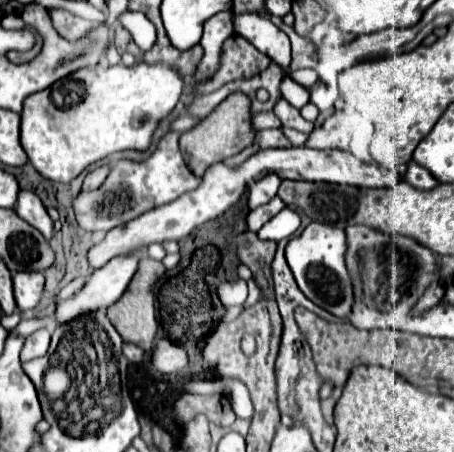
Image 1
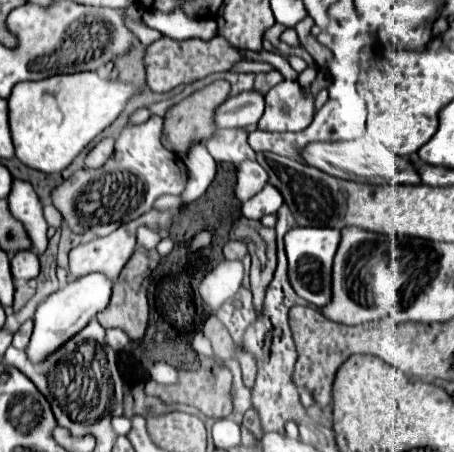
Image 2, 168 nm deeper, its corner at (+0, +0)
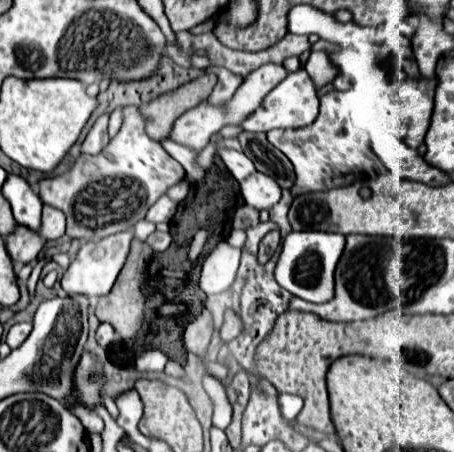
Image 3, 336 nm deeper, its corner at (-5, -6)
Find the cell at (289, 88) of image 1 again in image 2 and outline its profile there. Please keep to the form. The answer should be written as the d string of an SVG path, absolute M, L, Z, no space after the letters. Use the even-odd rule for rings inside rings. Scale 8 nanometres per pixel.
M242 62L240 66L236 66L236 72L274 72L276 68L268 62Z

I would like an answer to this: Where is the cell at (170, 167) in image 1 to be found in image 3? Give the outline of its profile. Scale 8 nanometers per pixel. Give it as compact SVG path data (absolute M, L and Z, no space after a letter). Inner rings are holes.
M125 106L123 124L103 152L95 156L79 154L67 172L39 180L39 198L65 214L67 236L99 240L131 230L137 220L145 218L149 206L183 176L183 166L171 158L159 142L147 136L139 110L135 106Z

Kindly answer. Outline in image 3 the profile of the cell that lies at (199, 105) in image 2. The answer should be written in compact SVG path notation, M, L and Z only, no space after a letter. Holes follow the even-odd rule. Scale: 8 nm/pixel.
M205 72L201 78L195 78L177 88L177 92L167 92L167 96L159 96L159 100L151 100L151 104L139 106L139 112L145 116L145 130L153 140L167 138L173 122L183 112L195 108L199 102L207 100L217 78L213 72Z

